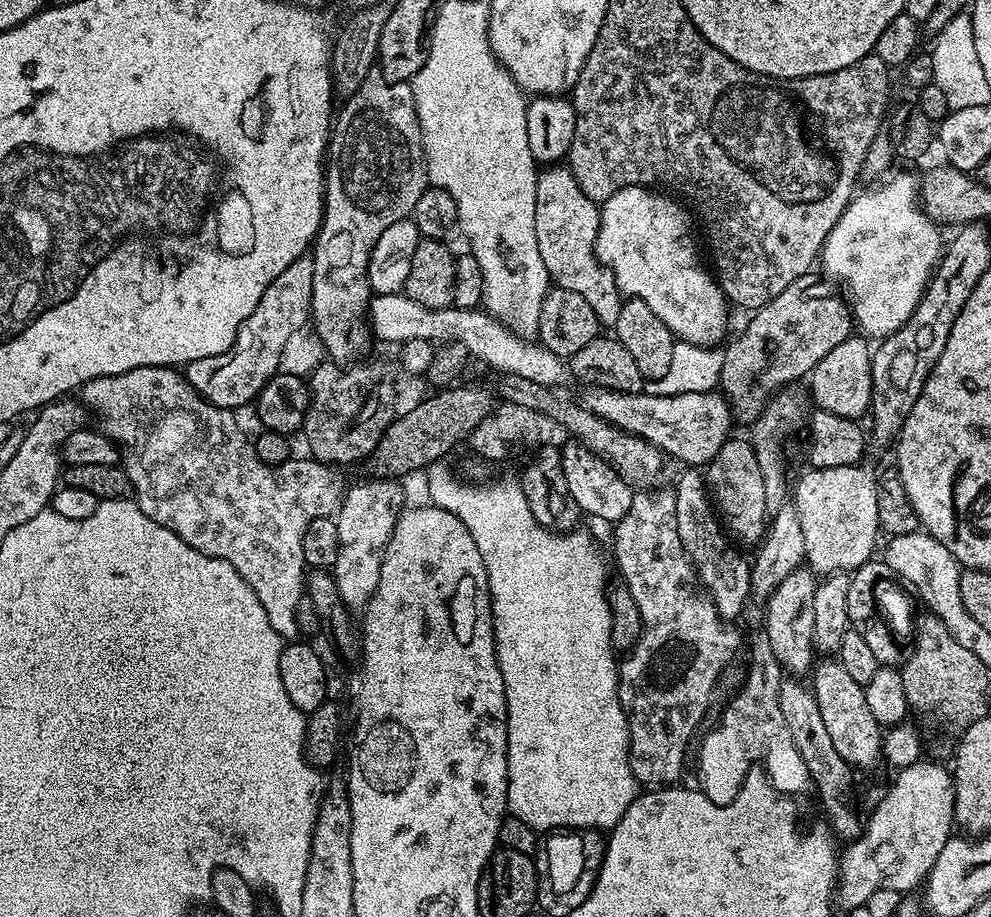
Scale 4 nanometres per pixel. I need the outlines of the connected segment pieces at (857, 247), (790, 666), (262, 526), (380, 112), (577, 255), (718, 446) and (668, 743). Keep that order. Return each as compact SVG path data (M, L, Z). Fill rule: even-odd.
M895 172L881 179L877 188L853 195L842 218L838 218L834 230L830 230L824 251L818 257L819 263L824 263L825 274L844 287L843 295L851 307L855 327L865 337L876 342L897 332L910 318L910 314L914 314L942 255L942 228L922 207L921 181L917 177L915 180L908 172Z
M807 566L795 568L766 597L768 609L764 612L762 631L770 642L770 650L785 673L800 678L814 667L814 590L817 573Z
M146 366L113 376L99 376L86 382L83 392L83 403L101 412L99 427L104 435L115 440L124 451L122 467L132 482L140 509L154 518L154 522L174 530L199 552L230 562L262 602L277 634L285 641L295 641L301 635L296 611L306 596L306 526L314 518L340 511L346 495L346 483L340 473L343 471L315 458L289 458L285 464L264 463L257 445L252 445L240 429L237 413L205 400L192 388L187 375L172 366Z
M369 74L358 90L343 101L344 109L334 116L328 137L326 171L324 173L324 221L316 235L310 255L314 262L314 290L310 322L324 344L325 353L344 366L356 362L368 348L370 328L366 323L368 302L373 295L368 284L368 263L374 242L394 222L413 215L418 198L430 187L428 164L424 160L424 143L418 114L414 106L411 83L391 84L384 76Z
M548 166L537 175L534 234L538 237L538 250L542 253L549 281L562 290L582 294L582 298L593 307L594 314L598 314L601 326L615 326L624 300L614 274L596 256L600 210L601 205L590 199L582 186L578 186L571 168Z
M605 388L583 389L583 404L598 418L613 424L632 436L640 436L661 452L681 460L684 466L706 466L722 450L730 438L730 428L734 426L731 408L723 393L695 392L677 396L656 396L647 390L642 392L615 392Z
M660 486L655 490L640 490L633 495L630 510L626 510L626 514L621 520L615 521L616 537L612 540L612 552L616 555L616 568L620 571L619 579L630 590L640 615L640 636L636 640L636 645L629 648L623 659L619 661L618 671L620 677L616 687L620 705L628 719L628 761L630 762L630 770L634 774L637 785L640 786L672 786L679 781L676 779L684 772L684 759L688 756L688 743L691 742L692 735L696 731L698 731L697 733L701 731L700 723L703 722L704 715L707 714L708 707L712 704L712 691L716 688L716 679L727 670L728 663L735 658L736 651L740 648L740 632L735 628L737 625L725 620L724 617L718 614L712 600L707 596L704 589L700 587L700 581L696 578L692 560L682 546L682 538L678 538L678 518L674 518L675 491L671 487L664 487Z

